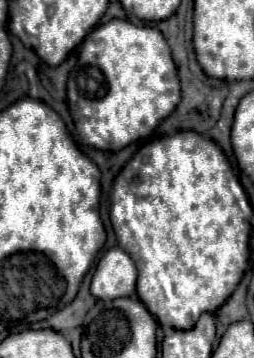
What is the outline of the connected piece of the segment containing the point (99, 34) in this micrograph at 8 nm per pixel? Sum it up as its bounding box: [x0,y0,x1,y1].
[67,19,181,151]

